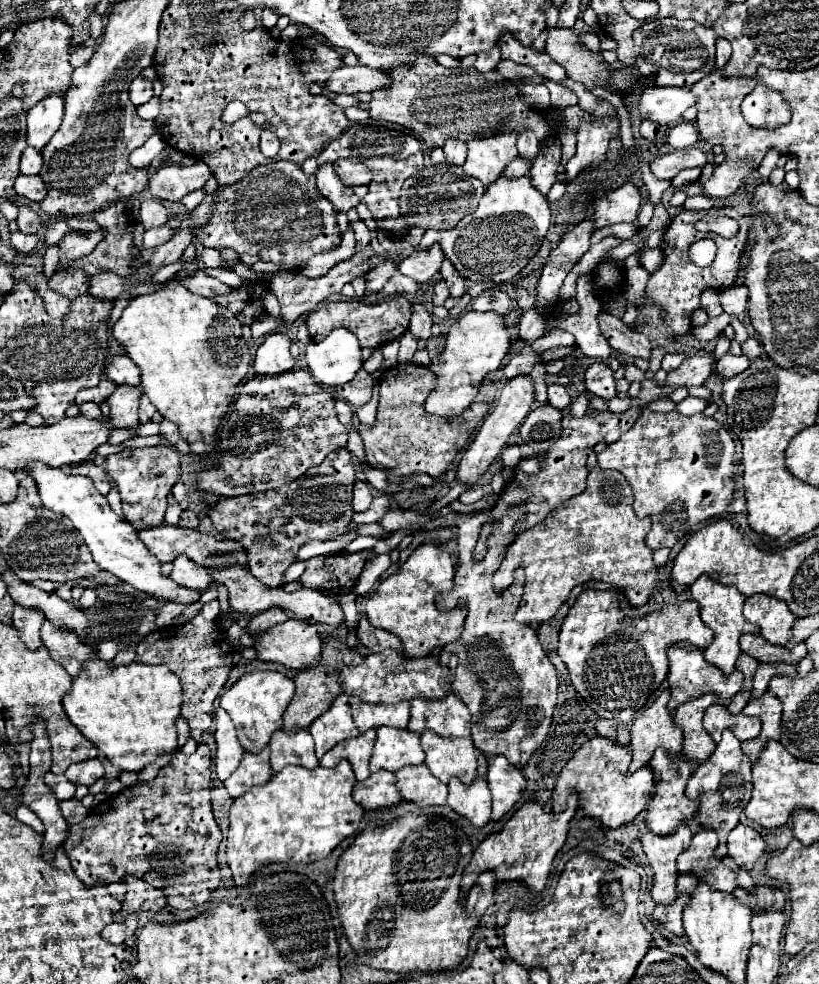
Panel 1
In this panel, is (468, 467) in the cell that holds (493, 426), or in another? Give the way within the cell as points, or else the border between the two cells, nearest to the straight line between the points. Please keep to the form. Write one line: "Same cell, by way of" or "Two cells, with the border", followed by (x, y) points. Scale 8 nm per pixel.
Same cell, by way of (478, 446)

